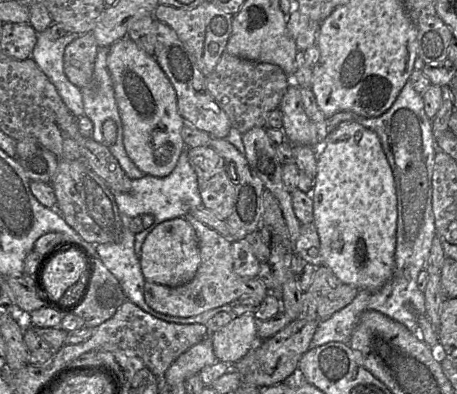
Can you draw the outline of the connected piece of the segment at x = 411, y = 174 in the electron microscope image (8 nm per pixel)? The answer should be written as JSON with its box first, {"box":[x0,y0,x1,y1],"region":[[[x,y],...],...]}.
{"box":[309,80,438,349],"region":[[[408,80],[389,110],[378,117],[363,117],[357,115],[354,122],[374,131],[378,135],[394,178],[397,195],[397,228],[394,255],[395,269],[392,277],[381,288],[377,290],[359,290],[352,302],[335,312],[329,319],[319,322],[310,342],[309,349],[330,342],[348,344],[361,314],[367,310],[378,311],[394,321],[403,324],[413,333],[419,332],[418,319],[426,315],[425,296],[424,293],[418,289],[417,278],[419,273],[423,269],[426,269],[427,258],[430,254],[432,242],[437,234],[432,208],[432,174],[435,154],[438,147],[432,132],[432,120],[424,111],[422,95],[413,88]]]}

